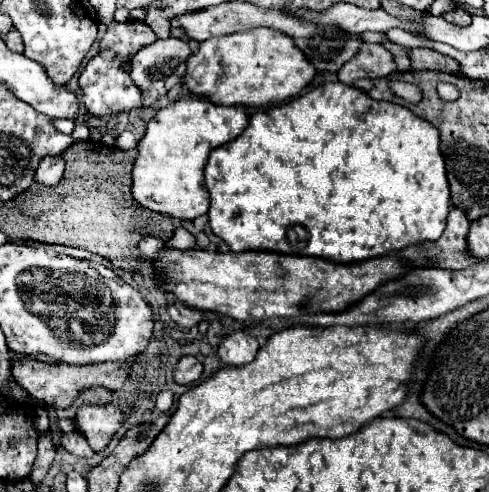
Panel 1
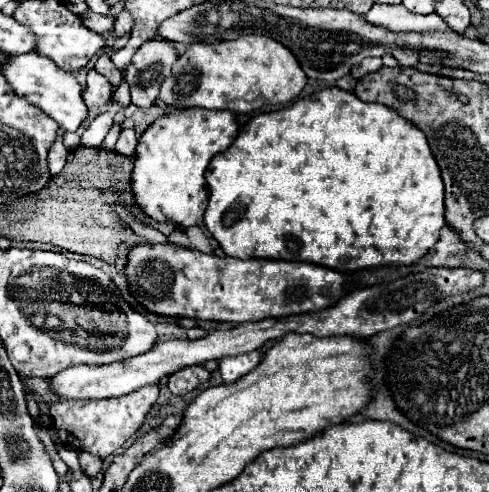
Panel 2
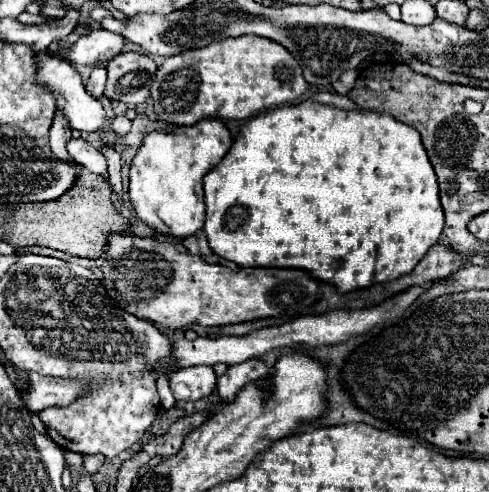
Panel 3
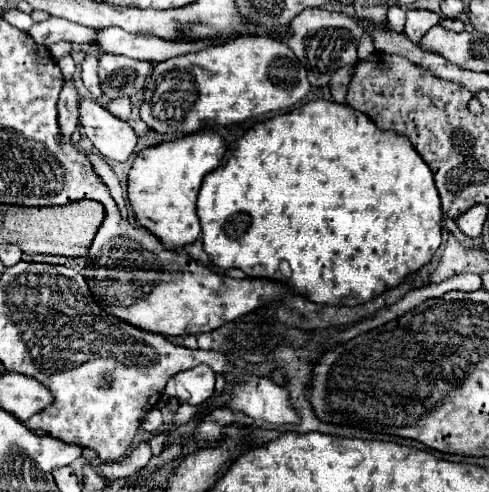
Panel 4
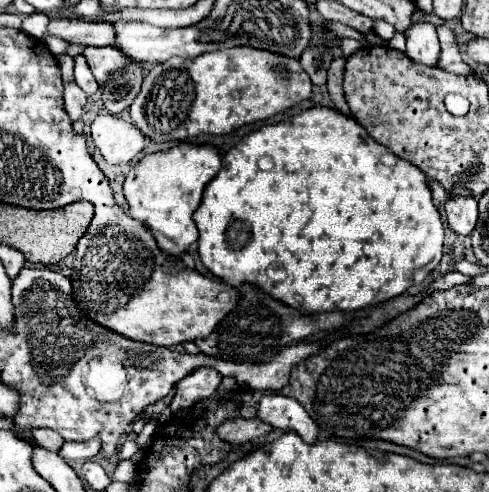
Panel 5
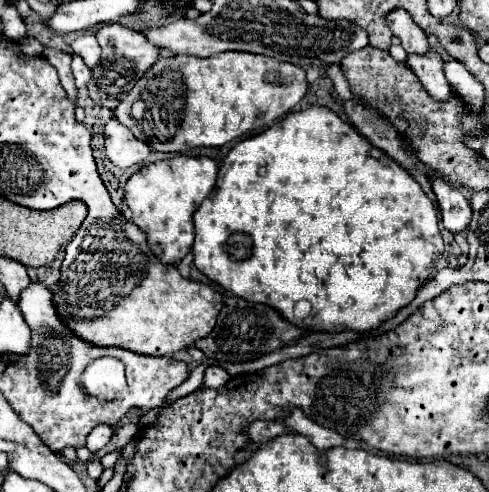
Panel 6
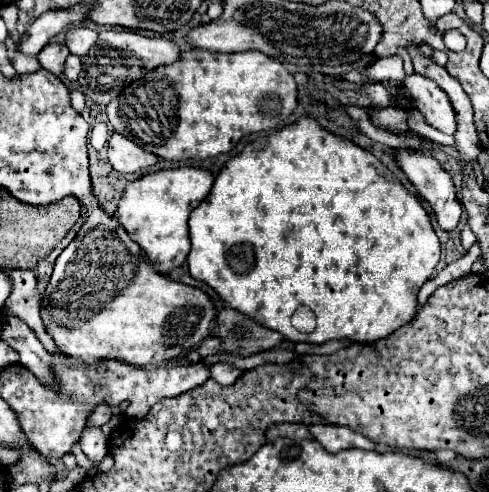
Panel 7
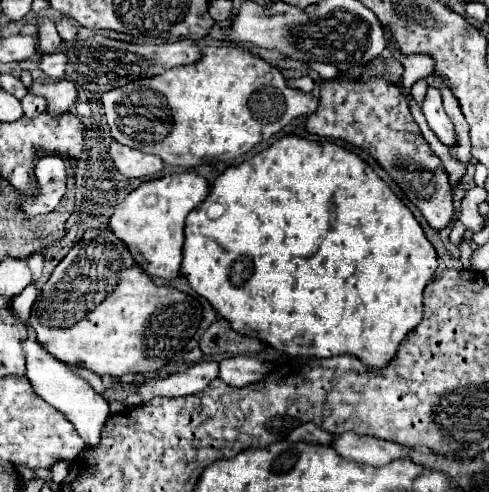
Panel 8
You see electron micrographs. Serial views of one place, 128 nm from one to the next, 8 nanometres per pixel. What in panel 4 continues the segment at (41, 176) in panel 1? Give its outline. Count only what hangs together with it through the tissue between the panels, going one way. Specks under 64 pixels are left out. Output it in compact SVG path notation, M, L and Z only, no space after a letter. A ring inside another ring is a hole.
M64 82L58 100L58 126L62 140L70 140L70 134L78 126L78 90L74 82Z

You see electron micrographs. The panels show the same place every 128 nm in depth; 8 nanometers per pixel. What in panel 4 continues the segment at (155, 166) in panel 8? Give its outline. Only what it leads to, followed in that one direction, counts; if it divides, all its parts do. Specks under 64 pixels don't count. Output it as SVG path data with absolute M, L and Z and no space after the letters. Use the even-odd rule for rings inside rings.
M82 98L80 100L80 126L82 126L84 134L92 140L92 144L96 146L96 150L102 156L110 158L110 160L124 162L132 154L132 150L136 146L136 134L130 128L130 124L124 122L124 120L120 120L120 118L116 118L116 116L112 116L104 106L100 106L98 102L94 102L90 98Z

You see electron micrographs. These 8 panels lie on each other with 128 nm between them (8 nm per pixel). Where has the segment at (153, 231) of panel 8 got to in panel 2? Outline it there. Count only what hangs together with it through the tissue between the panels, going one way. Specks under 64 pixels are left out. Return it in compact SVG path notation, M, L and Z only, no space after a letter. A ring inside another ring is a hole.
M186 108L154 120L138 140L136 164L132 170L132 192L136 204L156 222L174 222L180 228L200 224L208 204L204 172L210 160L224 152L238 134L232 112Z

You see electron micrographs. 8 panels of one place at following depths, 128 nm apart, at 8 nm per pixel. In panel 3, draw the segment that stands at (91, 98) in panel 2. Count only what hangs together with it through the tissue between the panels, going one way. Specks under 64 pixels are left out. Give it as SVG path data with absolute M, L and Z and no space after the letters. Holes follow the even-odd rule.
M96 66L90 74L90 80L86 84L86 90L90 96L94 96L96 100L100 100L104 96L104 86L106 86L106 68Z

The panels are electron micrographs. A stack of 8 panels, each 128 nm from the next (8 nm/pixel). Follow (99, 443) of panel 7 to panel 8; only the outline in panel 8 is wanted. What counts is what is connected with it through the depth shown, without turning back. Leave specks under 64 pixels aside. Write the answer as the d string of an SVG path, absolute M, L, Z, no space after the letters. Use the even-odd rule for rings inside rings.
M24 338L22 348L24 348L24 354L26 354L26 376L28 376L34 392L42 400L52 404L56 410L66 414L66 418L74 424L80 438L84 440L86 448L96 448L96 444L100 442L100 432L104 428L104 422L110 416L108 402L98 392L94 392L94 388L86 380L72 374L72 370L64 362L56 360L50 352L46 352L38 344L38 340Z

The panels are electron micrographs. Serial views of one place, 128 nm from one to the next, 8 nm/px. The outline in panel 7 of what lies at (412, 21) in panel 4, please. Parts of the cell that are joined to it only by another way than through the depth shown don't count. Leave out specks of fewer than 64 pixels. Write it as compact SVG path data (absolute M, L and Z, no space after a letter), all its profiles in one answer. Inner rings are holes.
M418 72L406 76L404 86L408 94L416 100L416 110L420 110L430 126L444 134L456 134L458 120L456 110L448 98L448 94L428 76Z

